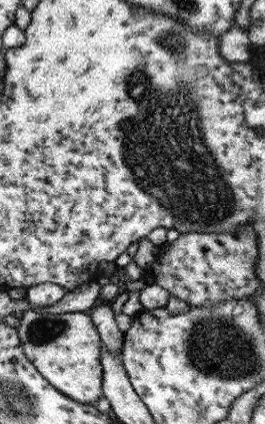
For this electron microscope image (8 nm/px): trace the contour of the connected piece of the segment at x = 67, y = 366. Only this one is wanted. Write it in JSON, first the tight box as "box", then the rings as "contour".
{"box":[16,311,102,405],"contour":[[[23,311],[18,315],[16,333],[21,350],[31,365],[59,393],[79,404],[95,405],[102,396],[102,369],[99,363],[102,344],[90,316]]]}

